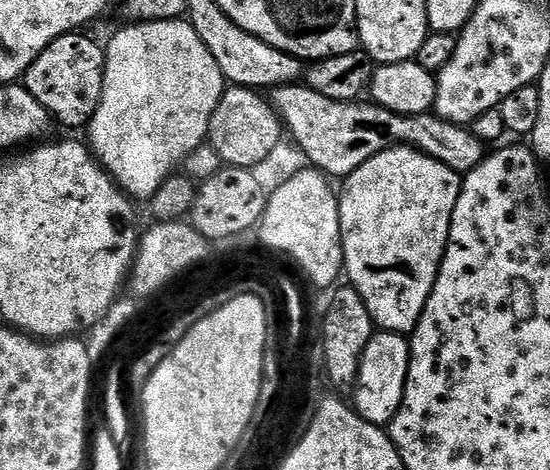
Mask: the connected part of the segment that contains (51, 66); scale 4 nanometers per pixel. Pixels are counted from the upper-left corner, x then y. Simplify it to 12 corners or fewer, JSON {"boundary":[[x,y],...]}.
{"boundary":[[61,35],[26,91],[55,124],[85,128],[104,89],[103,44]]}

